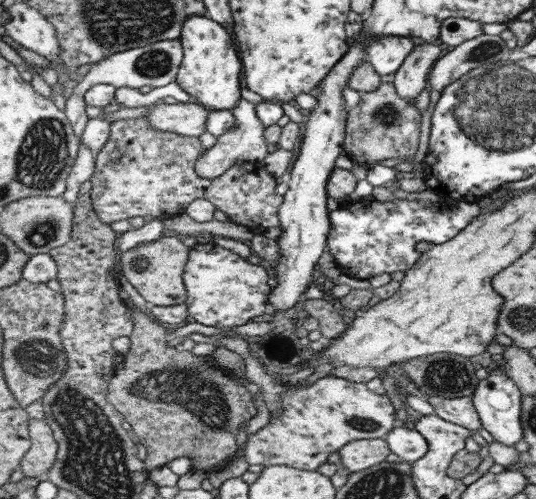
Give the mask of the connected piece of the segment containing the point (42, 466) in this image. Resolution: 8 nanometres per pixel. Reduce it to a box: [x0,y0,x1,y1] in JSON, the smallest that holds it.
[19,419,56,478]

